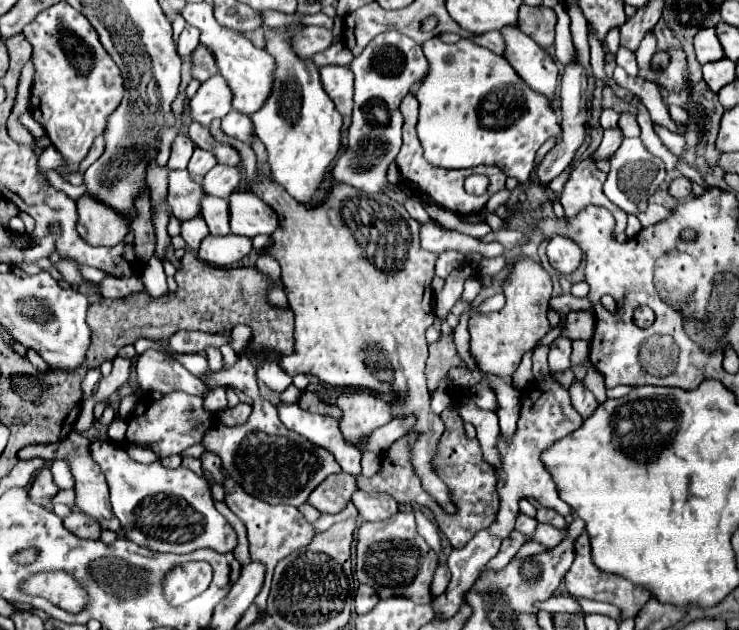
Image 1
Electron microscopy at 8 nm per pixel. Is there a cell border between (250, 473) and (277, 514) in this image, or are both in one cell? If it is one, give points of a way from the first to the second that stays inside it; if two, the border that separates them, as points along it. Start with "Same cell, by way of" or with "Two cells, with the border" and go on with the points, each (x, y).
Two cells, with the border (222, 465), (251, 496), (260, 498), (269, 504), (284, 504), (298, 507)

